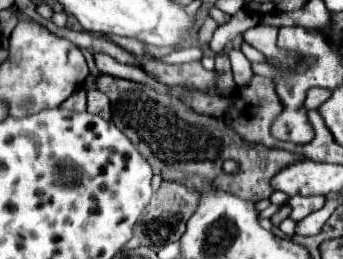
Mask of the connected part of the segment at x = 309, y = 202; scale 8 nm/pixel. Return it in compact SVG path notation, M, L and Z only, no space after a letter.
M300 195L290 197L290 201L288 201L288 205L292 207L290 217L292 217L294 221L300 221L300 219L304 219L306 215L310 215L312 211L322 209L324 201L326 201L326 197L300 197Z

